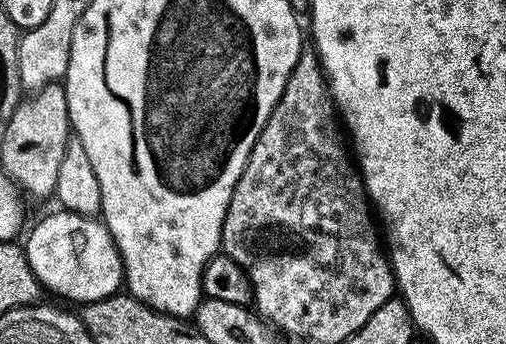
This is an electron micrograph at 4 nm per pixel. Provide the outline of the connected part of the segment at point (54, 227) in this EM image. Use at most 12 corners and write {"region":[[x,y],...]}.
{"region":[[57,210],[23,252],[39,285],[82,306],[123,287],[98,218]]}

